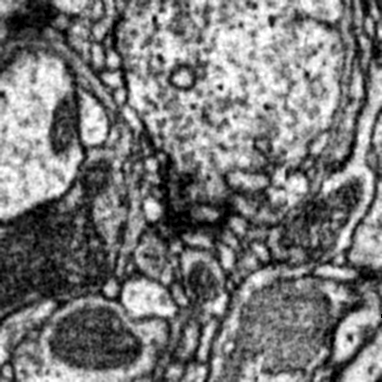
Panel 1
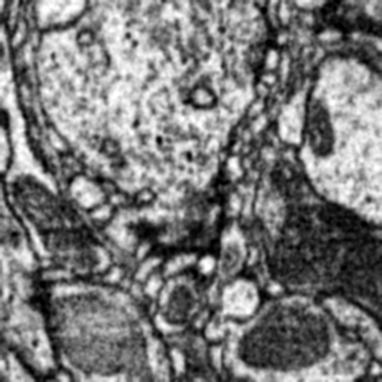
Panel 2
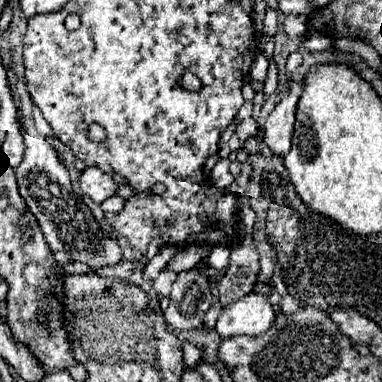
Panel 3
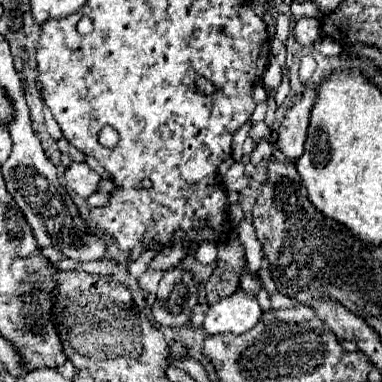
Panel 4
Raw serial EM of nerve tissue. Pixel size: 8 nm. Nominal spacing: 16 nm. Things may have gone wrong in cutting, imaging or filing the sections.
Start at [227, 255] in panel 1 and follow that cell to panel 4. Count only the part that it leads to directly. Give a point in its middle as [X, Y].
[149, 282]

